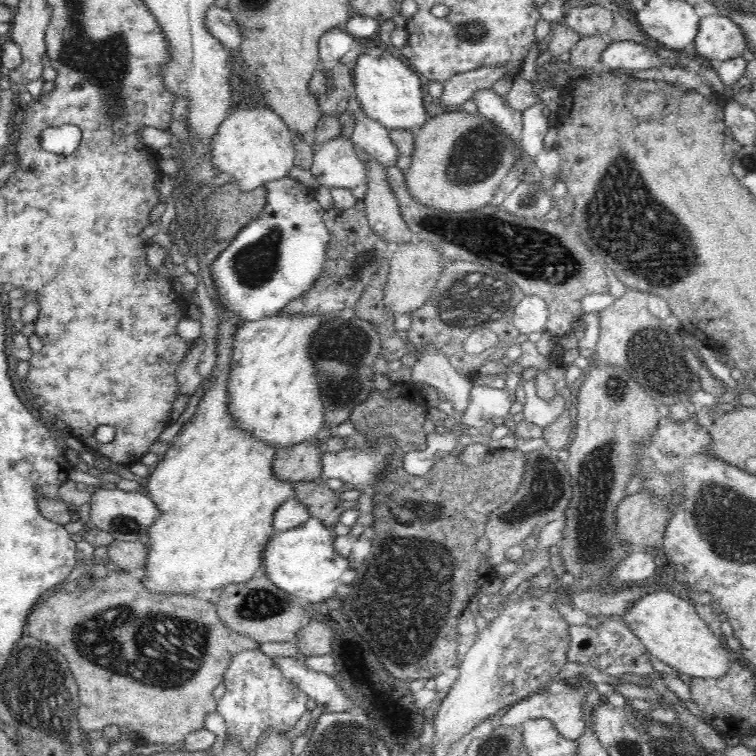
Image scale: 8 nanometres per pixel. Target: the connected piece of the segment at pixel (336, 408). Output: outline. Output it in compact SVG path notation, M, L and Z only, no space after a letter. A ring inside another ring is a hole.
M340 317L325 322L319 326L317 333L312 336L309 353L316 369L315 375L321 382L321 397L324 404L325 424L338 427L349 420L349 416L355 406L364 401L369 401L369 392L372 388L372 370L374 360L381 356L383 340L377 333L375 326L366 320L351 318L342 320Z

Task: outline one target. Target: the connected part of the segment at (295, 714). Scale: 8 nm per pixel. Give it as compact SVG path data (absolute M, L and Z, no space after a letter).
M261 648L246 650L234 656L223 682L226 693L217 700L215 713L220 718L224 717L227 738L237 742L242 750L253 753L261 734L266 730L274 729L279 734L288 733L307 711L306 703L309 697L295 683L282 675L281 669L275 664L275 660L262 653Z

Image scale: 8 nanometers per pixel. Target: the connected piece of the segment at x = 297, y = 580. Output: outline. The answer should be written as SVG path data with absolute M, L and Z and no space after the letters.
M312 517L296 528L274 531L263 550L261 573L265 573L280 590L297 595L305 603L332 598L344 592L340 576L353 567L349 557L337 553L333 545L335 536L332 527L328 528L319 518Z

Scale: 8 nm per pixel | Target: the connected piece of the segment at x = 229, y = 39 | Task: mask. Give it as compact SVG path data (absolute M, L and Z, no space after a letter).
M216 5L209 6L205 25L210 34L216 36L226 49L237 51L242 44L242 30L228 9Z

